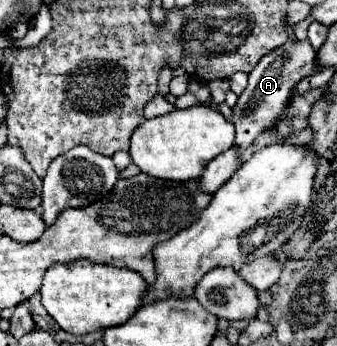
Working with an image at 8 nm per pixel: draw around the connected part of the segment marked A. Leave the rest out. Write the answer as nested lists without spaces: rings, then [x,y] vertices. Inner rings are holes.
[[[288,40],[278,50],[266,54],[258,62],[258,66],[248,74],[248,86],[238,96],[238,102],[232,108],[232,124],[236,126],[234,146],[238,150],[248,148],[256,136],[260,136],[270,124],[274,124],[284,110],[284,102],[288,100],[294,82],[314,74],[316,70],[320,70],[320,64],[316,62],[316,52],[312,50],[308,40],[298,40],[298,42]]]

